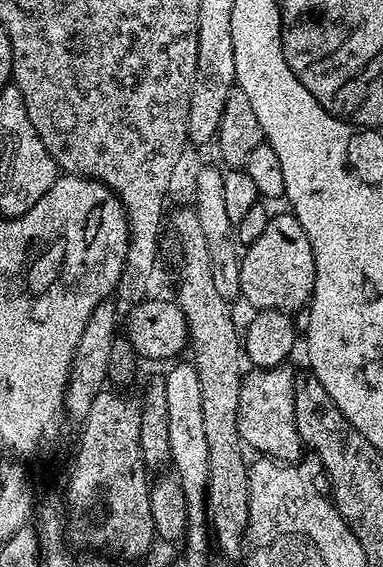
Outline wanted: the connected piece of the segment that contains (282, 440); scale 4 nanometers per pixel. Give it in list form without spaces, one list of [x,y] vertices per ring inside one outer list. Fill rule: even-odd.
[[[288,366],[278,368],[252,368],[245,371],[244,381],[238,394],[238,430],[245,445],[252,448],[264,458],[271,458],[281,462],[296,462],[302,451],[300,435],[296,429],[294,418],[294,378],[296,372]]]

